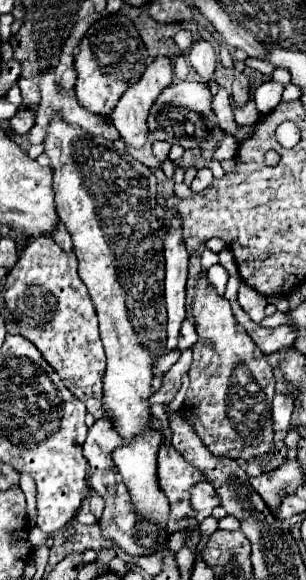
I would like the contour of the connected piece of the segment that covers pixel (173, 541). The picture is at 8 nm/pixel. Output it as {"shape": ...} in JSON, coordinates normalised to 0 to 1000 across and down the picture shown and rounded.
{"shape":[[[585,916],[559,922],[549,943],[569,957],[575,957],[578,952],[601,941],[614,922],[618,919],[608,916]]]}

